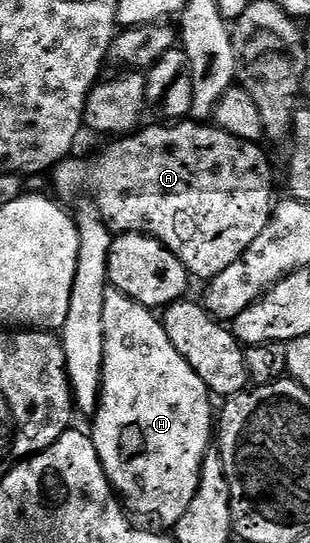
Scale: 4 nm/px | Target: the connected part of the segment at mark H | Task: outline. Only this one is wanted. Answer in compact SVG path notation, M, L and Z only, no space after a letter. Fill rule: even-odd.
M109 288L106 295L106 307L102 307L102 327L104 328L104 374L100 384L100 404L97 405L94 414L96 422L93 423L92 429L90 428L90 436L94 447L98 451L98 459L106 471L109 485L129 506L132 504L138 512L165 521L168 527L175 526L176 522L186 515L186 511L194 499L194 491L198 491L202 459L208 454L208 450L214 441L213 398L210 396L208 388L202 383L202 379L198 379L194 367L190 367L190 363L186 363L186 359L182 359L182 355L178 355L178 351L174 351L174 343L170 343L170 339L166 335L163 320L153 310L148 309L145 305L138 304L126 295L122 295L122 291Z

